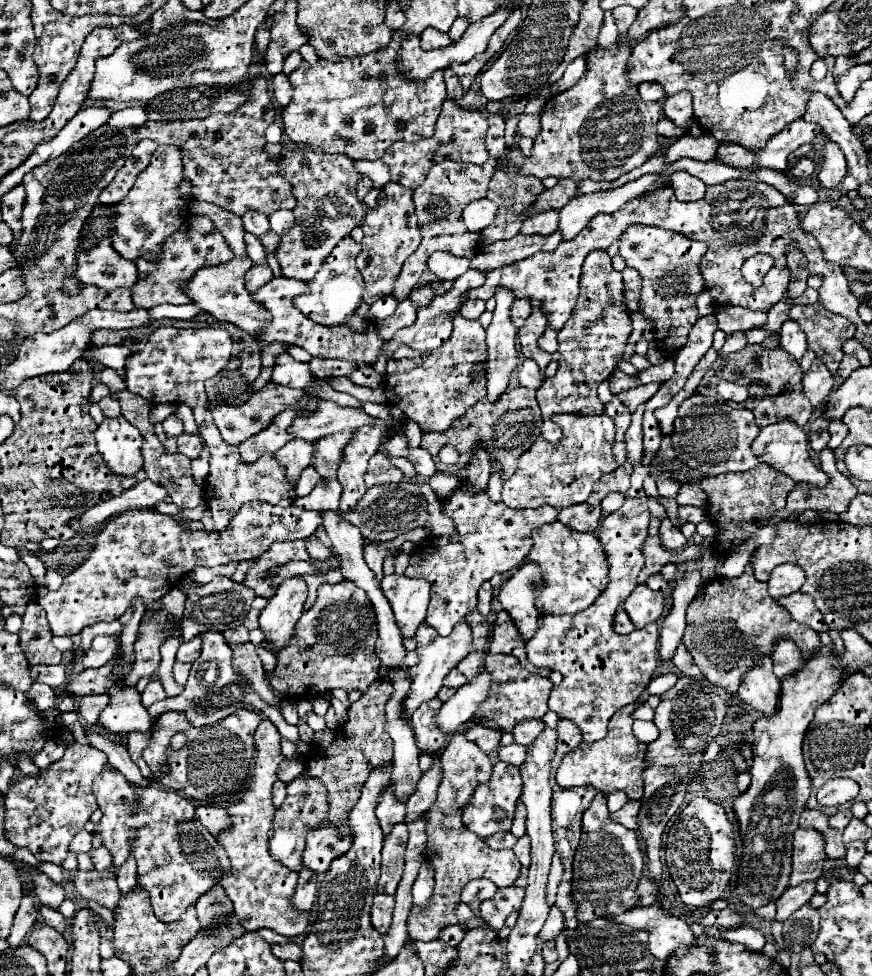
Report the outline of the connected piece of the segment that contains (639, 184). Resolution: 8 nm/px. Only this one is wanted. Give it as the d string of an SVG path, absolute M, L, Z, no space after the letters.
M646 174L616 190L598 192L598 194L580 194L572 198L560 212L562 240L580 234L580 230L584 230L590 218L594 218L598 212L614 212L616 208L624 206L628 200L644 194L660 177L661 175L657 174Z

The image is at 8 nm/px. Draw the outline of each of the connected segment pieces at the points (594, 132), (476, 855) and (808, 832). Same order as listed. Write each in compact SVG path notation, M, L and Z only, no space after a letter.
M620 42L616 50L602 50L592 48L586 54L588 70L584 78L580 78L578 84L568 88L566 92L560 92L552 96L542 112L540 112L540 134L534 140L532 156L522 156L520 150L512 148L508 150L506 170L518 168L522 174L532 174L536 178L556 176L556 178L572 178L576 182L580 180L616 180L618 176L642 166L648 158L652 158L658 152L658 132L656 122L660 118L660 104L658 102L644 102L638 94L638 86L628 82L628 58L632 54L632 46L628 42Z
M462 728L456 734L450 736L448 746L444 748L440 760L442 760L442 780L438 786L438 798L430 806L426 816L426 832L428 832L428 862L436 868L436 886L430 902L424 908L412 906L408 916L408 934L412 940L438 940L440 930L456 922L456 902L460 900L460 890L466 886L466 882L474 878L488 878L498 888L512 886L520 874L520 862L514 856L512 850L492 850L486 846L486 842L470 832L462 824L462 808L468 804L468 798L476 790L478 784L484 784L490 780L492 762L490 758L470 740L466 740L466 730Z
M798 828L794 832L794 854L792 854L792 876L790 886L798 886L806 880L818 880L822 876L820 866L824 864L824 840L818 830Z

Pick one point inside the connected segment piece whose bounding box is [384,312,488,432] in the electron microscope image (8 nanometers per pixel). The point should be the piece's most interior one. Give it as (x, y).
(433, 389)

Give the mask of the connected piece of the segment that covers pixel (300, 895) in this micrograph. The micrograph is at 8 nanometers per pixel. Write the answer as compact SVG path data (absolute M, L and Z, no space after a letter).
M302 866L298 876L300 878L298 878L298 886L296 886L296 896L292 898L292 902L294 902L294 908L308 912L316 900L316 894L318 894L318 890L316 890L318 876L308 866Z

